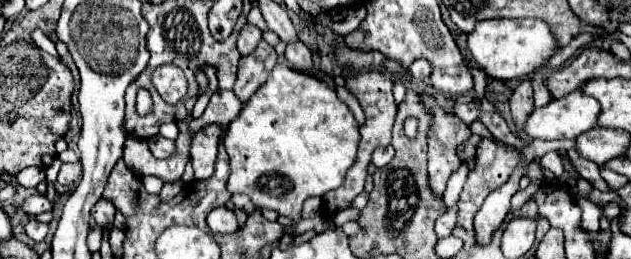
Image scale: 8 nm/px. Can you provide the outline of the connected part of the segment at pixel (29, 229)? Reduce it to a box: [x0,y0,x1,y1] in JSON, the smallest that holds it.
[25,219,49,241]

